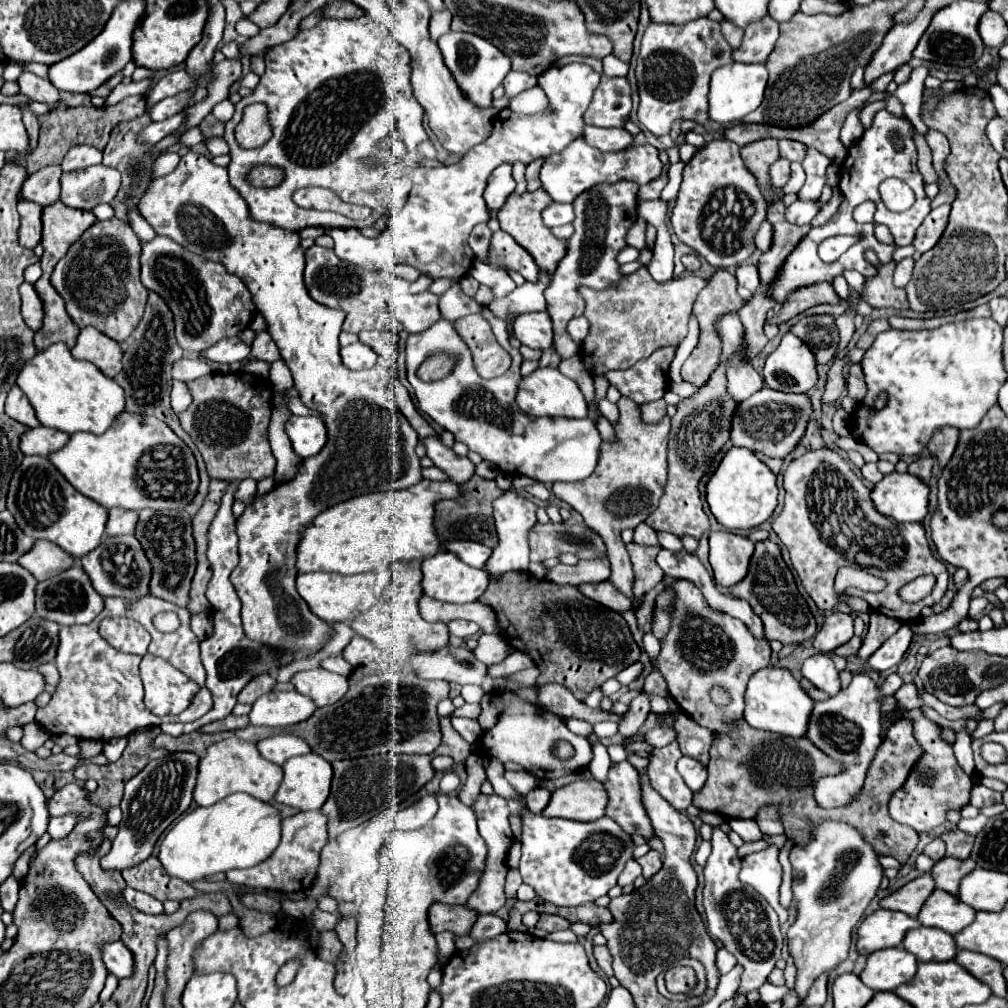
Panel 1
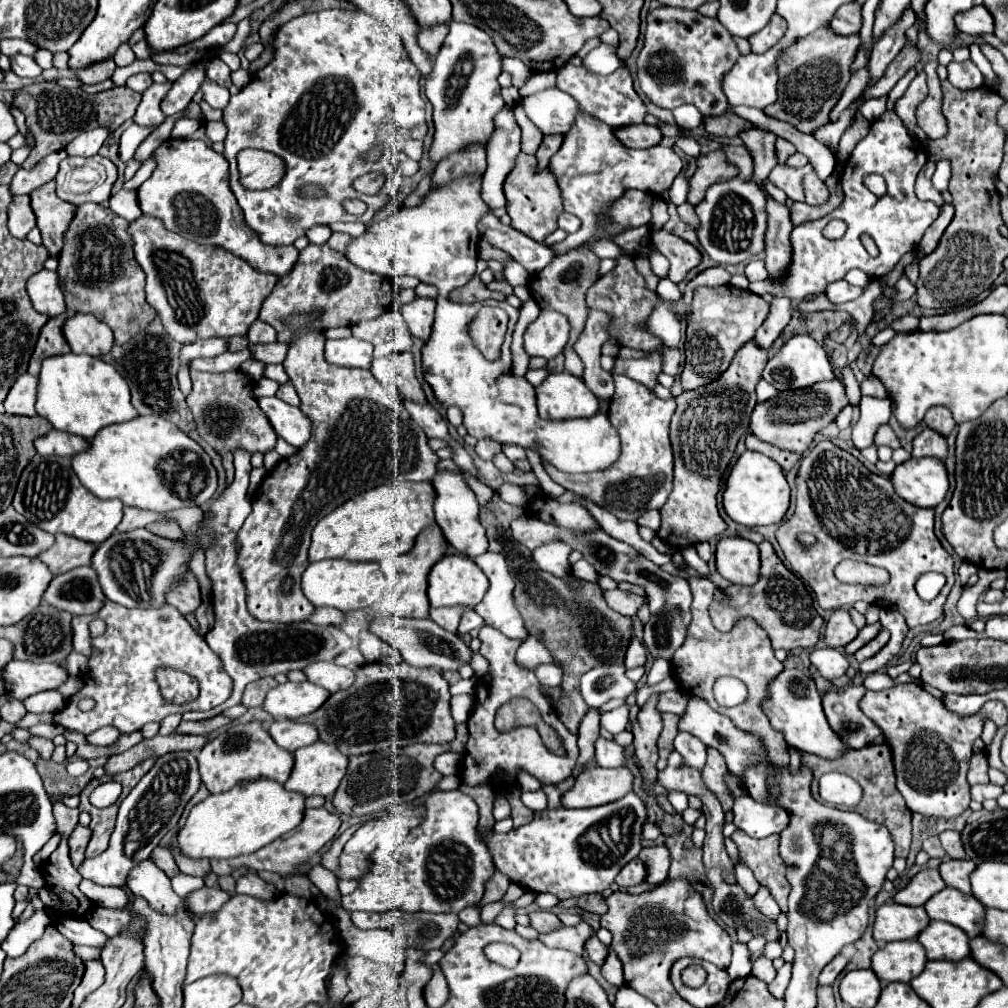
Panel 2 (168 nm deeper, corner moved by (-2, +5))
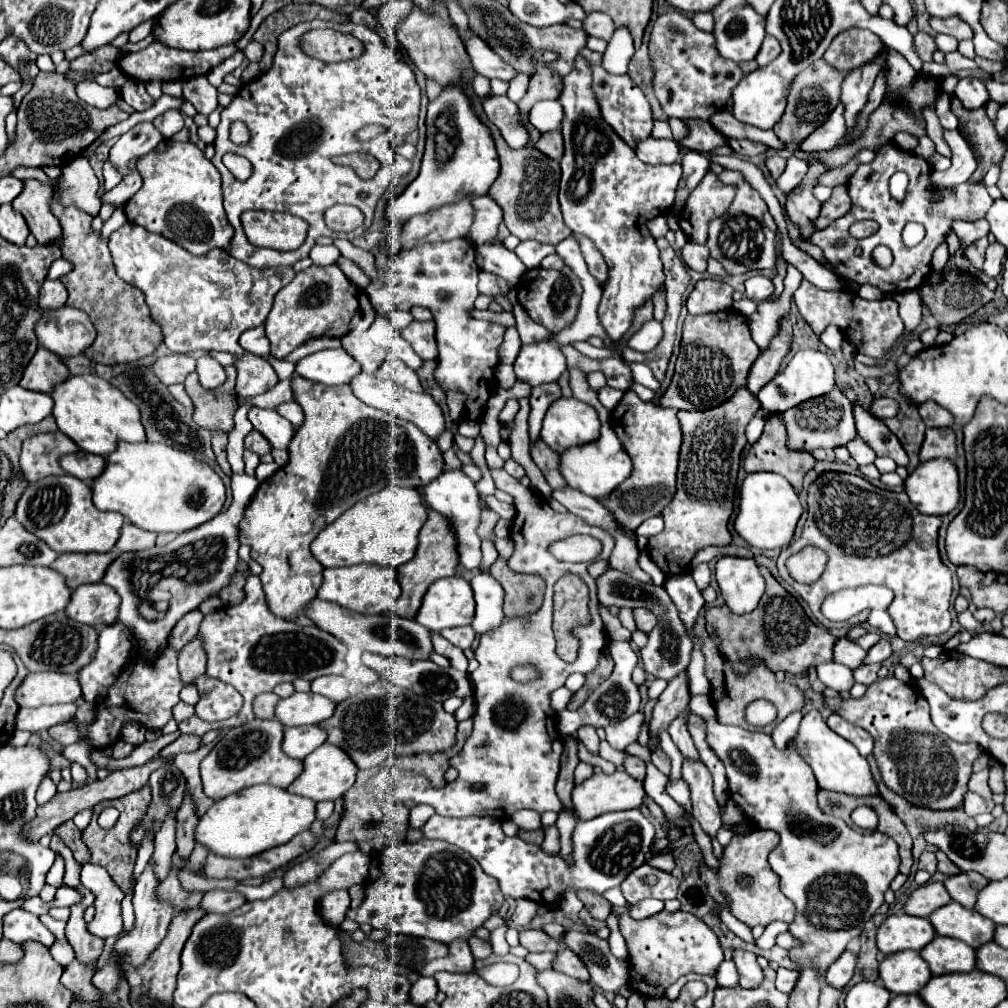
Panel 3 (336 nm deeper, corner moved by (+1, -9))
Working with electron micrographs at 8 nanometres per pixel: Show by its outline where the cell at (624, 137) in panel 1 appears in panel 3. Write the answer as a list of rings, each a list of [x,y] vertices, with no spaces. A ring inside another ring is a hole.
[[[645,139],[635,147],[635,153],[641,161],[649,165],[661,165],[661,163],[677,163],[681,149],[679,143],[673,139]]]

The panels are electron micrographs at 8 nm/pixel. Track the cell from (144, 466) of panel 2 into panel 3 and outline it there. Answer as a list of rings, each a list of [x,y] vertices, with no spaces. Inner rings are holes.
[[[119,443],[119,449],[107,455],[103,475],[93,483],[93,503],[101,511],[121,513],[145,531],[183,533],[223,509],[225,485],[207,463],[163,443]]]

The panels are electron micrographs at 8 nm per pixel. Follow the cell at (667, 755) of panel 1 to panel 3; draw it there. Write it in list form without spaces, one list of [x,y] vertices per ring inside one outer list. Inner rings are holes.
[[[683,759],[683,779],[691,787],[693,817],[701,823],[703,831],[715,835],[721,827],[721,811],[713,797],[713,777],[701,759]]]

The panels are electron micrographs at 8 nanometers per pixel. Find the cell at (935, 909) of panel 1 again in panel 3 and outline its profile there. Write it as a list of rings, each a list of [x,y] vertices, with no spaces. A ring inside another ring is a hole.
[[[955,901],[937,909],[929,917],[929,921],[939,935],[961,939],[973,949],[979,949],[981,945],[989,943],[995,935],[995,923],[991,923],[991,919],[979,915],[977,911],[965,909]]]

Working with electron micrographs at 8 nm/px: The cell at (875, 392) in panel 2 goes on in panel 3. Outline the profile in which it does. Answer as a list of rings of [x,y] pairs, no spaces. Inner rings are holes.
[[[877,397],[869,411],[871,411],[875,417],[879,417],[879,419],[895,417],[897,411],[899,411],[899,403],[897,403],[895,399],[891,399],[891,397]]]

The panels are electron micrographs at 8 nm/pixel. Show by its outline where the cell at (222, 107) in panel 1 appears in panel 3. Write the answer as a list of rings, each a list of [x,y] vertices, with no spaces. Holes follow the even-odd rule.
[[[205,75],[191,77],[191,79],[183,81],[183,97],[189,103],[193,103],[193,107],[203,115],[209,115],[219,105],[217,103],[217,89],[207,81]]]

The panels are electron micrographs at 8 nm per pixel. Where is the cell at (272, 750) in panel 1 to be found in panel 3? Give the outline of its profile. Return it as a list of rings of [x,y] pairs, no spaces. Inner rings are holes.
[[[319,725],[307,727],[287,727],[283,739],[283,751],[293,759],[305,759],[311,751],[323,745],[327,733]]]

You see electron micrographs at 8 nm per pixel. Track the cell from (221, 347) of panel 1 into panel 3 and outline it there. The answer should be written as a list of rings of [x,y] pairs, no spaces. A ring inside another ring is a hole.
[[[169,355],[169,357],[161,357],[151,365],[151,371],[155,371],[155,377],[165,383],[165,385],[173,385],[173,383],[183,383],[187,373],[195,371],[195,359],[189,355]]]

